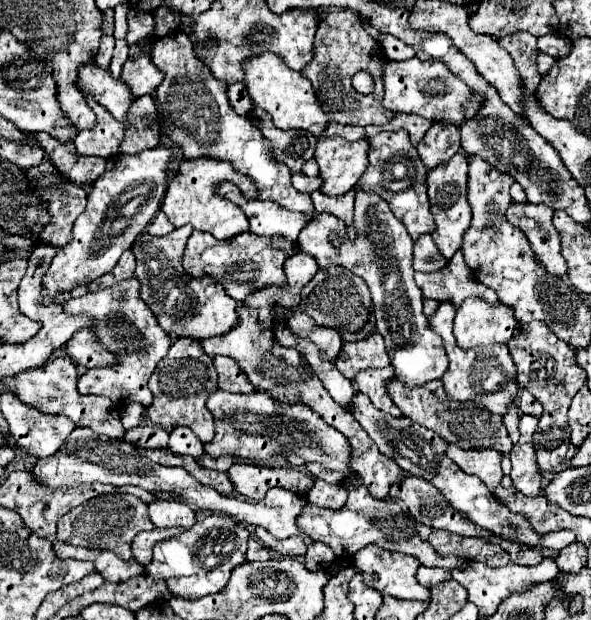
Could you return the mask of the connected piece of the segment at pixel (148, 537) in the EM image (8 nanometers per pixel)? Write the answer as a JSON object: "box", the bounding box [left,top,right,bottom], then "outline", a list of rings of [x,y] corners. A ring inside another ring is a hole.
{"box":[132,527,184,565],"outline":[[[168,527],[168,529],[152,529],[152,531],[144,531],[144,533],[138,533],[134,543],[132,543],[132,555],[136,561],[140,561],[142,565],[148,565],[150,559],[152,559],[152,547],[158,543],[158,541],[164,541],[164,539],[170,539],[170,537],[176,537],[180,535],[184,529],[176,529],[176,527]]]}

